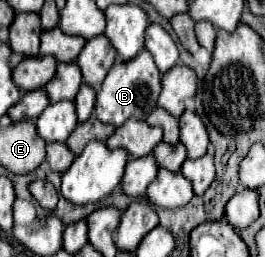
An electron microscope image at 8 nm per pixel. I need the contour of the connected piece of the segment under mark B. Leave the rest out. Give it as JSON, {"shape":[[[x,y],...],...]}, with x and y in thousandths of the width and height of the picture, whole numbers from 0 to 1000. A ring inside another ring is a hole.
{"shape":[[[540,191],[494,237],[434,245],[419,261],[419,276],[404,284],[404,300],[389,315],[381,354],[366,362],[358,447],[366,447],[374,471],[419,479],[434,494],[464,486],[494,455],[547,463],[555,440],[570,440],[592,416],[600,362],[608,362],[608,292],[600,292],[600,268],[592,268],[585,237],[577,237],[570,206],[555,206],[555,191]]]}

